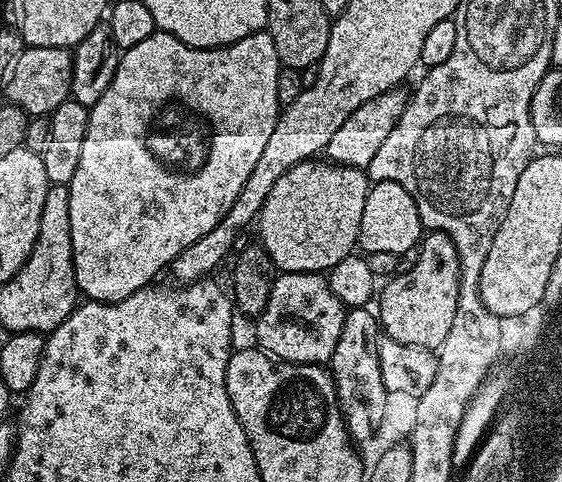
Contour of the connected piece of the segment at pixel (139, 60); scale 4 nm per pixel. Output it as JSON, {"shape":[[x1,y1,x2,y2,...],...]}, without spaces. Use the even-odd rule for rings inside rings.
{"shape":[[156,32,149,40,141,40,141,44,133,44,133,48,122,51,119,55,117,72,113,72,113,80,109,88,105,88,105,96,90,107,87,115,87,131,85,144,81,144,81,160,77,160,77,172,73,172,73,180,69,184,69,228,73,240,73,272,75,283,79,285,79,293,84,299,92,302,120,302,133,292,152,285,159,273,170,267,171,261,193,240,201,240,233,208,237,200,237,192,249,180,249,172,261,160,261,152,269,141,269,135,277,124,281,107,277,100,277,76,281,63,277,56,277,48,273,48,273,36,266,32,250,34,228,46,214,46,212,50,195,50,177,40,172,34]]}

